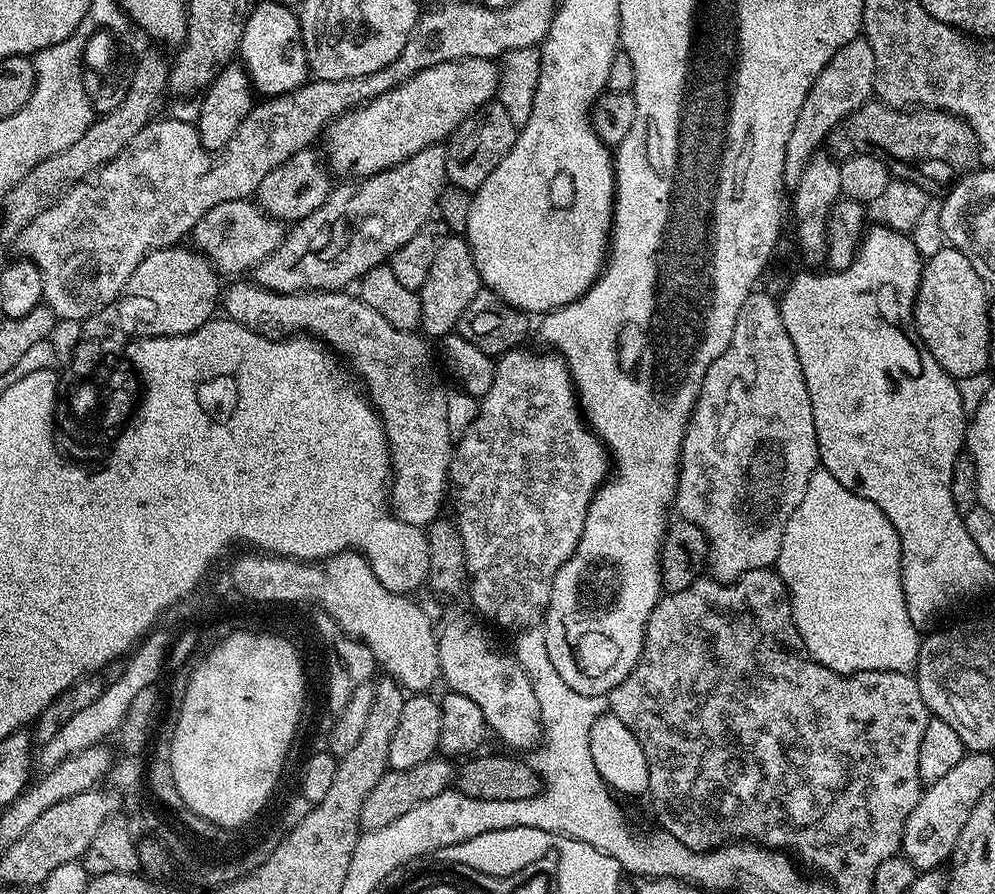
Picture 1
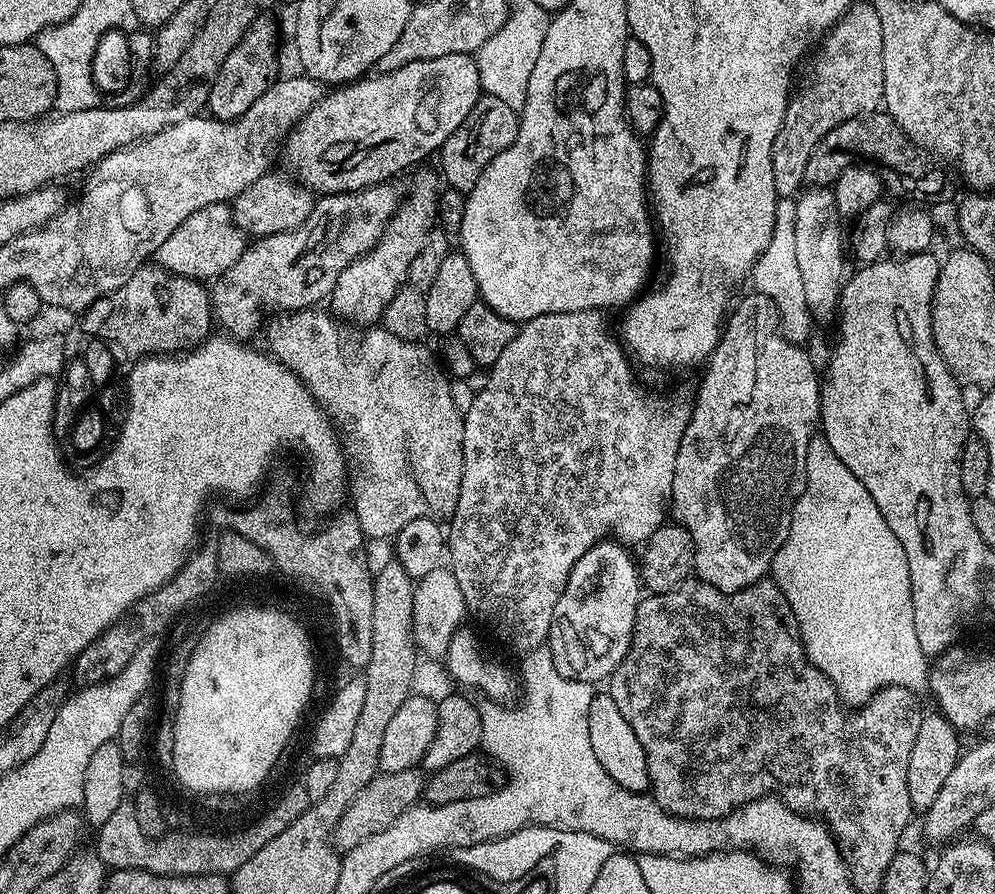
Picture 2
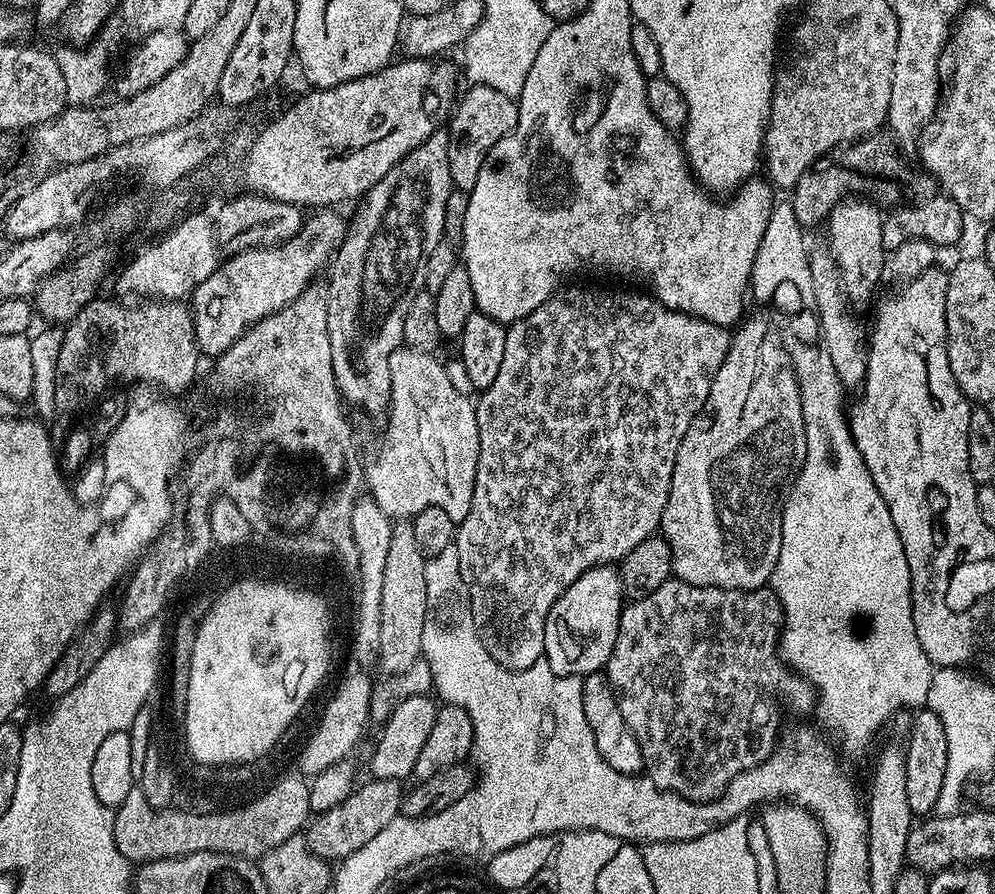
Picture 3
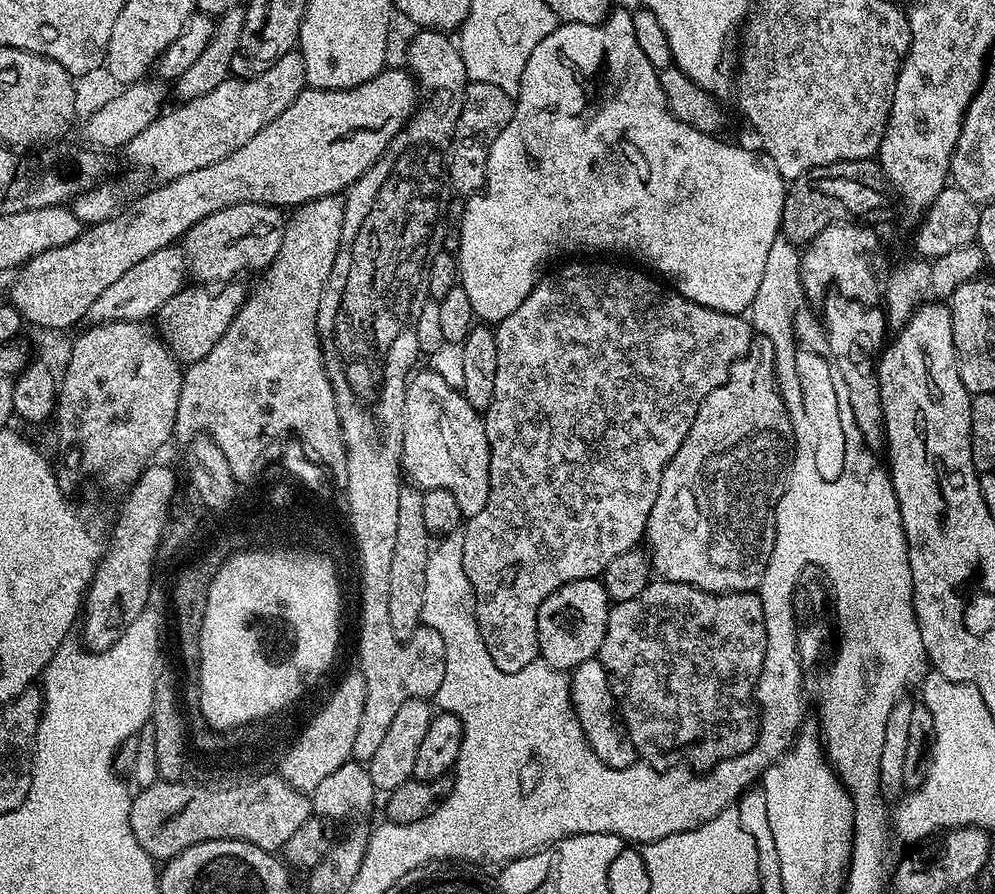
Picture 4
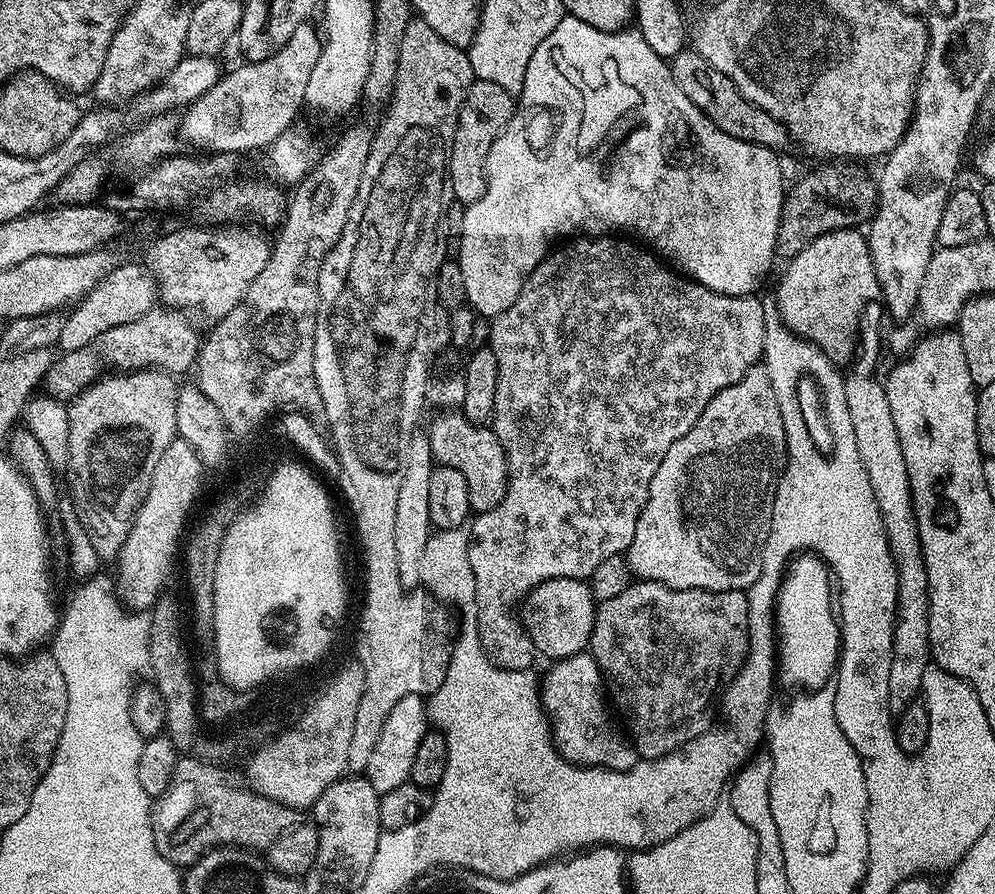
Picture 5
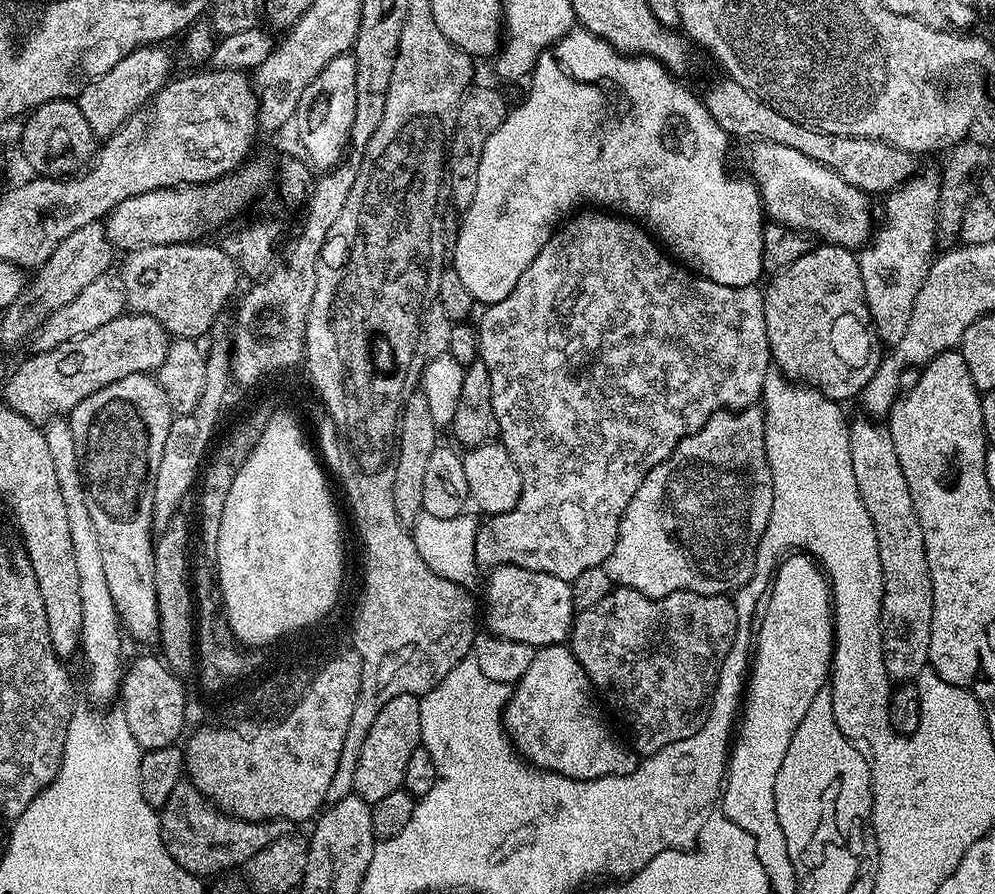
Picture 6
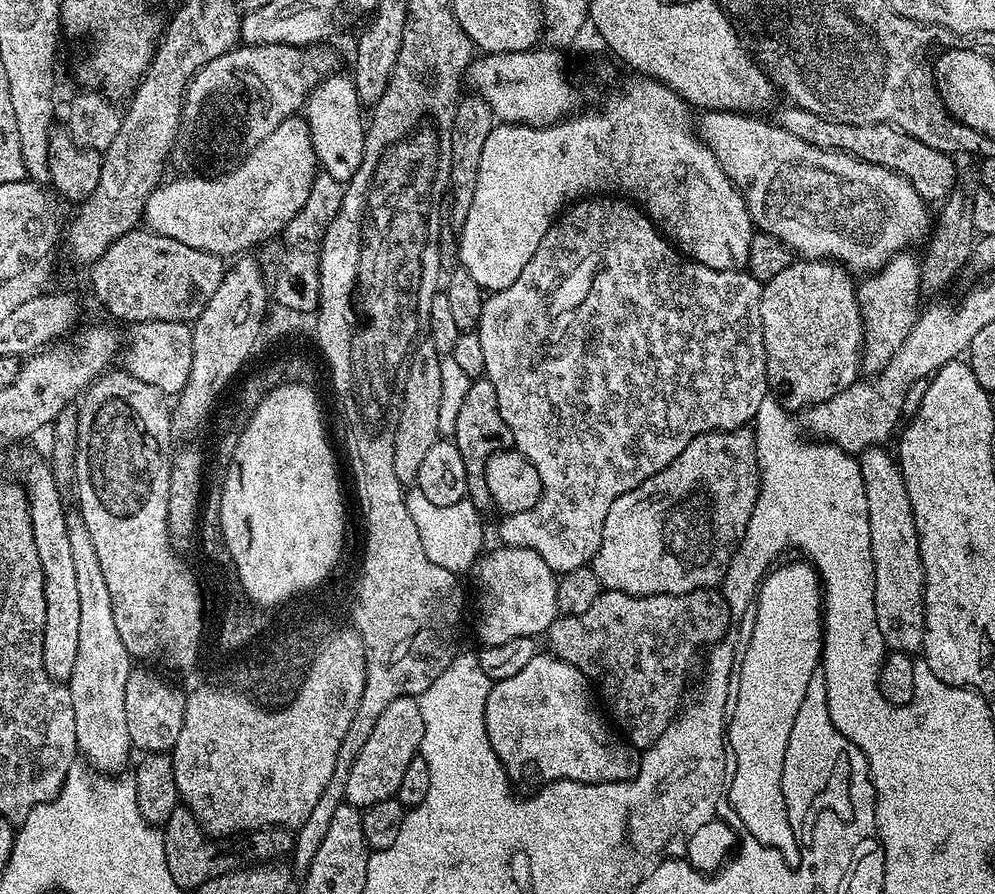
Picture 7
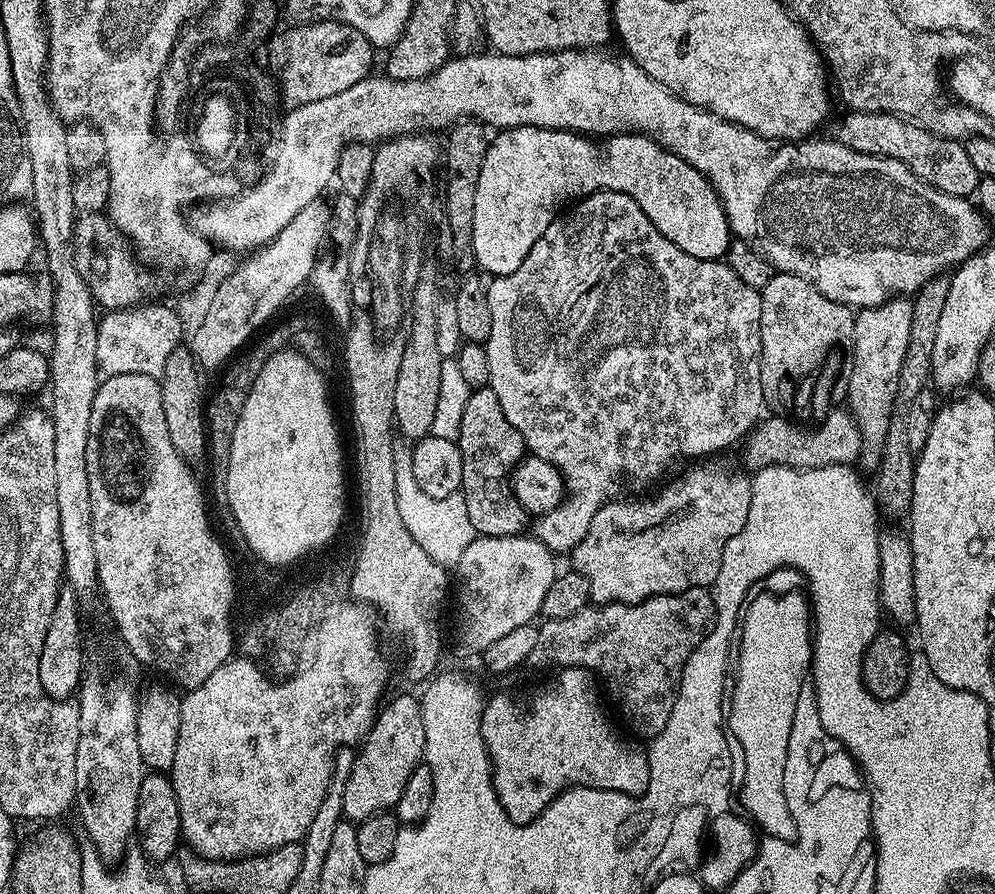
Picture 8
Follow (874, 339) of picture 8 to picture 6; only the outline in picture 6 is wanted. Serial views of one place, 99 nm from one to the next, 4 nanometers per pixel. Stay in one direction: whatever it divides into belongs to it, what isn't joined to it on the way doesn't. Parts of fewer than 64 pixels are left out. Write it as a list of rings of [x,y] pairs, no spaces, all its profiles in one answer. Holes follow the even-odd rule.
[[[917,171],[916,175],[887,193],[884,221],[879,221],[867,245],[859,249],[862,286],[868,303],[868,314],[875,335],[894,346],[910,326],[914,298],[926,282],[934,257],[938,252],[936,219],[940,205],[940,172]]]

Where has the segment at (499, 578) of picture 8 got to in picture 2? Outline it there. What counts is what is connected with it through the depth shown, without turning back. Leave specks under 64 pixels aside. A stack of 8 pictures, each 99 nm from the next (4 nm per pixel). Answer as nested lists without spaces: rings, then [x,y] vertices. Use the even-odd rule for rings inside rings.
[[[605,538],[595,544],[570,570],[570,578],[562,590],[562,598],[558,598],[558,606],[554,606],[554,618],[548,631],[546,647],[552,651],[554,666],[558,674],[571,680],[589,682],[607,681],[612,671],[626,658],[628,647],[632,641],[634,618],[642,599],[640,569],[634,556],[631,556],[625,545],[612,538]]]

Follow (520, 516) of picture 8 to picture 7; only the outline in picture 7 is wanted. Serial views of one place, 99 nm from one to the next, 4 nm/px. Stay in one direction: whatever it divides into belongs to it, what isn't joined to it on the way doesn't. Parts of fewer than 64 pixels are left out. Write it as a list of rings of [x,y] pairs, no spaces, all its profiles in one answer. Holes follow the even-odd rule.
[[[487,378],[473,380],[470,391],[466,393],[466,398],[462,401],[462,406],[458,413],[456,423],[456,435],[454,443],[462,454],[462,462],[466,462],[466,474],[468,475],[467,499],[481,510],[493,507],[490,490],[486,486],[484,477],[484,467],[488,457],[494,452],[507,452],[513,447],[510,426],[502,422],[502,410],[498,410],[498,393]]]

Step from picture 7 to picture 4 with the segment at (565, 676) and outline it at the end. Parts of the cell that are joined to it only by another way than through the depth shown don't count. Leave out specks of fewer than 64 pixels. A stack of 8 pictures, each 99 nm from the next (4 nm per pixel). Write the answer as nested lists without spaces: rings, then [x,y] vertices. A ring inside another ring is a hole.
[[[599,658],[587,660],[571,669],[570,679],[572,681],[572,708],[576,712],[584,737],[590,742],[594,754],[598,754],[600,761],[612,768],[629,768],[637,763],[636,747],[618,715],[618,705],[612,696],[608,675]]]

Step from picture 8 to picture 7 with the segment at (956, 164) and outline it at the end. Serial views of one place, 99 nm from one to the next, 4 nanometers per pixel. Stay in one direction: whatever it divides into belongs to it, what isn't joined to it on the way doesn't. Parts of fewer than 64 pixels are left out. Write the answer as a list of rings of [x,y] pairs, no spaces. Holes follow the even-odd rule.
[[[784,106],[777,116],[775,123],[781,128],[790,130],[794,138],[802,138],[802,142],[810,142],[810,146],[825,148],[831,152],[845,152],[856,160],[865,160],[891,172],[904,176],[918,190],[918,194],[925,202],[943,202],[956,186],[958,167],[951,155],[934,150],[934,146],[926,146],[918,142],[910,134],[892,124],[847,124],[837,120],[827,120],[818,114],[810,114],[810,110],[802,110],[795,106]]]

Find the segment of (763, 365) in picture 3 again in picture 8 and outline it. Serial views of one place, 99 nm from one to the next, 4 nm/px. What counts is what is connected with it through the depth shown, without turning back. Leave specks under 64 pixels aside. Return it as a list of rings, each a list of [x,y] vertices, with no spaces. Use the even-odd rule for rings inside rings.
[[[696,462],[689,472],[672,480],[657,496],[645,500],[613,499],[604,504],[594,522],[586,530],[582,542],[570,553],[571,567],[590,582],[591,603],[637,604],[651,596],[669,596],[675,592],[685,592],[691,588],[708,588],[718,578],[722,566],[722,554],[726,542],[742,526],[746,526],[746,514],[750,514],[750,494],[752,482],[747,471],[728,473],[720,464]]]

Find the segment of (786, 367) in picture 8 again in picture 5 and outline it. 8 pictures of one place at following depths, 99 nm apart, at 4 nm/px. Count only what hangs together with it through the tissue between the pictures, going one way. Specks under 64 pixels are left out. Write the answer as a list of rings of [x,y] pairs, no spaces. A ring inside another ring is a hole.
[[[855,227],[840,228],[822,234],[814,239],[801,253],[787,261],[788,269],[780,276],[780,285],[776,288],[774,303],[780,313],[780,320],[795,336],[801,336],[811,344],[817,344],[828,359],[837,366],[844,366],[855,357],[858,347],[860,316],[867,304],[881,299],[878,278],[874,274],[874,262],[868,249],[863,231]]]

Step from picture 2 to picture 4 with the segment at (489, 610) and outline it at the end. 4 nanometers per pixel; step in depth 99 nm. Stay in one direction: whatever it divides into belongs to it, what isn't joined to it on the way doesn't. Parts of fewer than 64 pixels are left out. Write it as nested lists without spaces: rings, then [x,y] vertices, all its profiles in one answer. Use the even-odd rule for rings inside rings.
[[[568,264],[557,272],[549,271],[541,275],[526,302],[495,325],[498,370],[494,374],[494,398],[490,398],[490,406],[482,413],[490,446],[490,494],[486,506],[482,506],[478,514],[467,517],[463,525],[462,566],[476,595],[476,617],[482,642],[486,642],[486,650],[498,670],[517,672],[539,657],[538,610],[550,594],[575,580],[599,577],[613,558],[626,554],[626,550],[637,547],[645,539],[646,522],[650,510],[654,510],[654,498],[658,498],[662,474],[670,458],[678,454],[678,446],[682,446],[686,434],[690,434],[690,426],[702,402],[715,388],[722,386],[722,382],[726,382],[728,371],[752,345],[754,329],[743,315],[712,310],[692,302],[675,287],[636,268],[627,268],[624,264]]]

